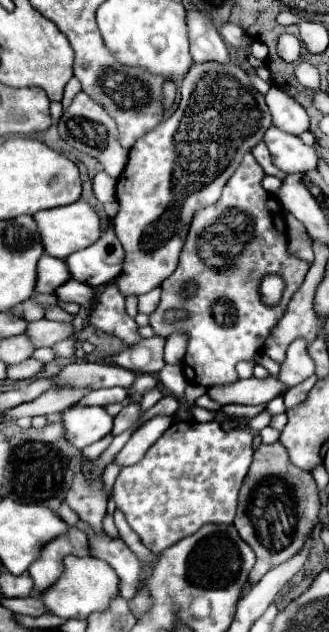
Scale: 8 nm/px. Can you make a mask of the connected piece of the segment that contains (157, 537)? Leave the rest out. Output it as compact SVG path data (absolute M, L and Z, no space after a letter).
M176 420L174 426L170 426L170 428L148 448L148 452L144 454L144 458L142 458L138 464L122 468L122 472L118 474L116 484L114 484L114 500L116 500L116 506L124 512L128 524L130 524L132 530L140 536L142 544L144 544L148 550L156 550L156 552L158 552L158 550L166 550L166 548L172 546L174 542L178 542L178 540L182 540L182 538L198 532L204 524L232 524L232 520L234 520L234 516L236 516L238 490L240 490L240 486L242 486L244 476L248 474L248 468L250 468L250 462L252 462L252 454L254 454L254 452L252 452L252 434L246 432L246 430L224 432L216 420L206 422L206 424L200 424L200 422L196 422L196 420L186 420L186 422L184 422L184 420Z

